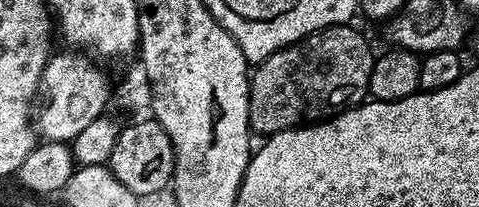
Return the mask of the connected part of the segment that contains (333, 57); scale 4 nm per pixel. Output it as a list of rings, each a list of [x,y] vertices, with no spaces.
[[[353,25],[325,27],[315,35],[308,35],[290,47],[281,47],[271,57],[256,64],[249,81],[249,126],[261,137],[277,135],[280,131],[292,131],[295,127],[312,125],[334,118],[350,107],[360,107],[369,95],[369,82],[375,51],[353,28]]]

